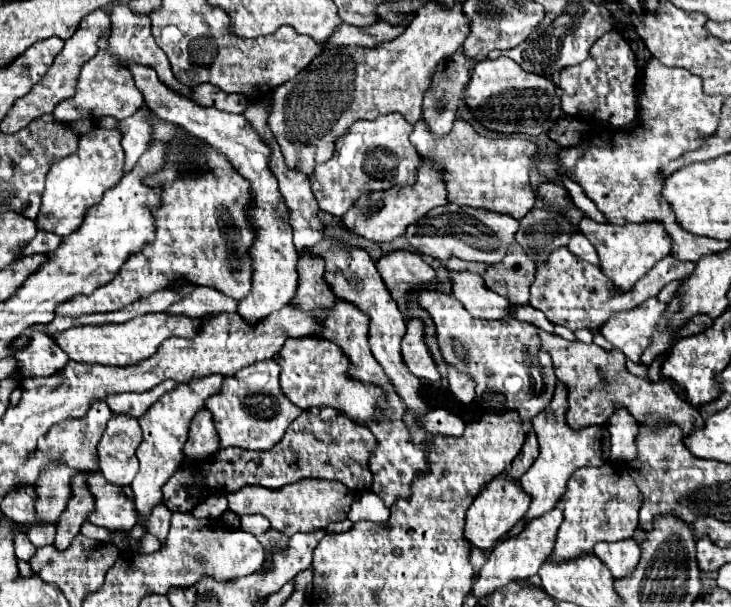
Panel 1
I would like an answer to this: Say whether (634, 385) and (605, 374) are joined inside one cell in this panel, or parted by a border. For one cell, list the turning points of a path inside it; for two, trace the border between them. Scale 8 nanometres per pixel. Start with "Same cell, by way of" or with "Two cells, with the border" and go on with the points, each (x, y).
Same cell, by way of (620, 380)

